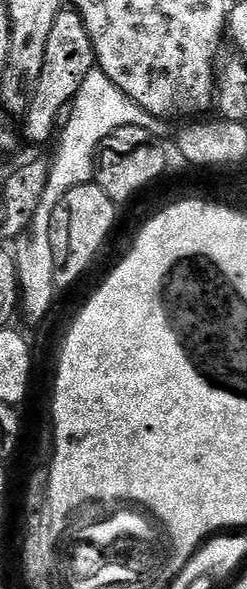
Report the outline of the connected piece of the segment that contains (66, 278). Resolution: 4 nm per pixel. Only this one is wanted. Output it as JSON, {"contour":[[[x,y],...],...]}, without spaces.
{"contour":[[[96,184],[76,185],[71,187],[52,206],[49,217],[51,227],[51,247],[55,255],[55,283],[58,290],[65,291],[89,269],[89,264],[97,257],[97,252],[105,245],[113,224],[117,221],[118,206]]]}

